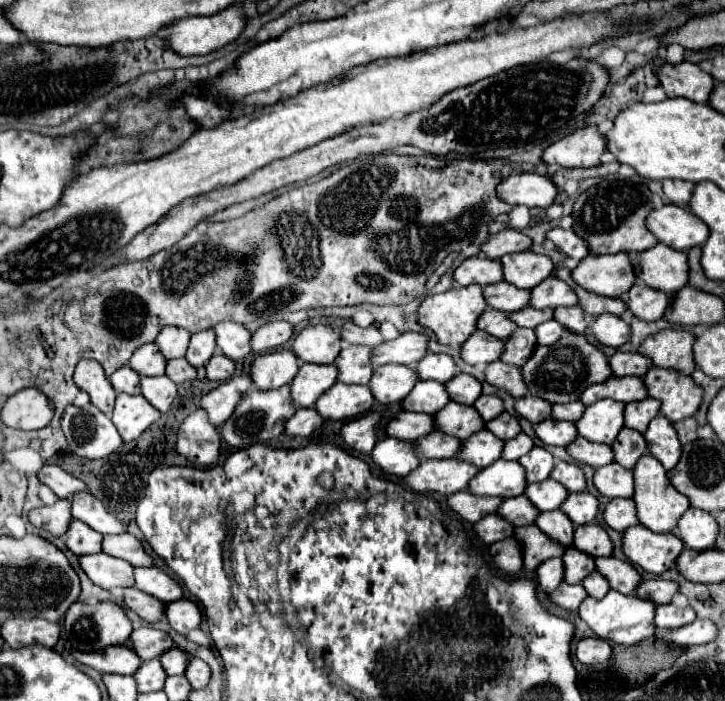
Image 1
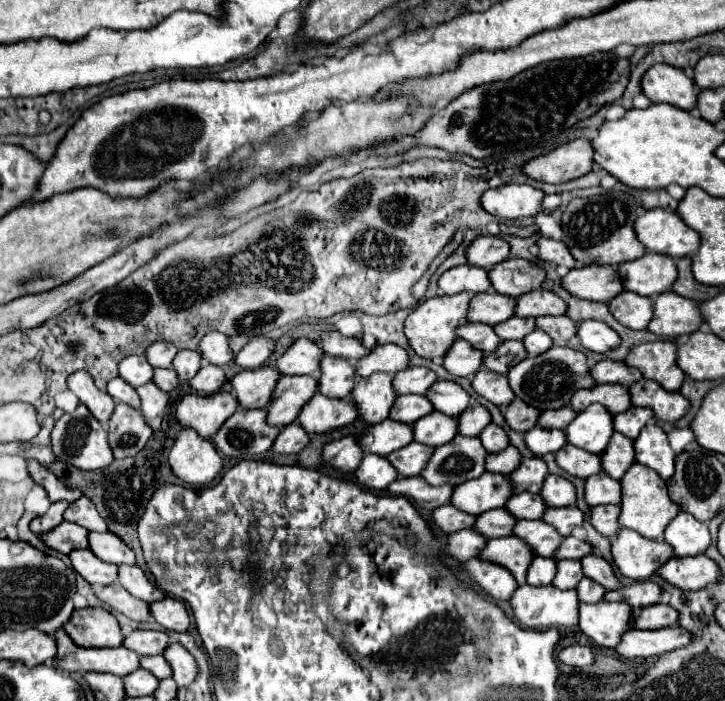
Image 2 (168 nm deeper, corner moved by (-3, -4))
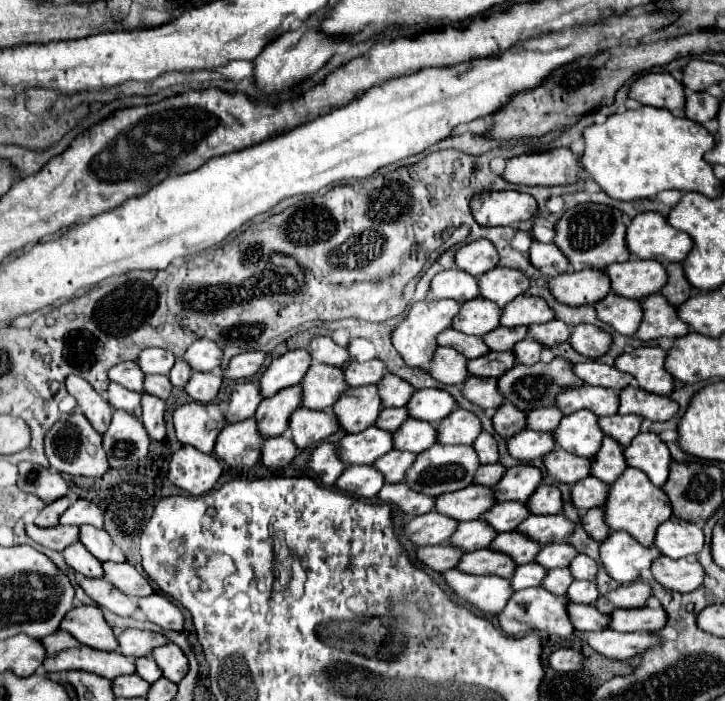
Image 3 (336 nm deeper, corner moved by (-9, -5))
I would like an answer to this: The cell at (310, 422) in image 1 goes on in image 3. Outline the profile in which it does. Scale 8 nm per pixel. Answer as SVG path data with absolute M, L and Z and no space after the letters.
M278 436L278 438L268 438L262 444L262 452L260 452L260 462L270 468L282 468L288 462L294 460L298 450L294 450L294 446L290 446L290 438L288 436Z

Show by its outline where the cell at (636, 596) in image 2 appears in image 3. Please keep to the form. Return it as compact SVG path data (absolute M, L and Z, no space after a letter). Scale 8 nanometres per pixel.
M632 582L626 586L618 586L614 592L608 592L596 600L596 608L602 614L610 614L616 608L642 608L646 600L652 596L652 590L646 582Z

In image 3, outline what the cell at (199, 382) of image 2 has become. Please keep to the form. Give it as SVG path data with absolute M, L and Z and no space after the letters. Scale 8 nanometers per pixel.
M192 372L192 376L190 376L184 390L194 402L208 404L208 402L212 402L216 398L220 386L222 386L222 376L216 374L216 372L210 372L210 374Z

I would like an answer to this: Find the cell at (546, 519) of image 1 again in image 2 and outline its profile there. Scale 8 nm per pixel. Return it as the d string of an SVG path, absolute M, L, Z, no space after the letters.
M518 521L512 535L524 537L524 541L528 541L532 551L540 557L554 557L564 539L552 525L546 525L544 521Z

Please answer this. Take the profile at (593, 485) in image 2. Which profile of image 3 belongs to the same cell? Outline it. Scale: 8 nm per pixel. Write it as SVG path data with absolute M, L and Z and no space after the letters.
M584 478L576 482L570 490L570 502L576 510L590 510L602 506L602 498L606 498L606 484L598 482L598 478Z

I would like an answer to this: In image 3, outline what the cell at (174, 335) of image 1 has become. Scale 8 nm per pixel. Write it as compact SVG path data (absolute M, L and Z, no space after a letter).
M144 348L136 362L144 374L168 374L176 358L174 354L162 348Z

